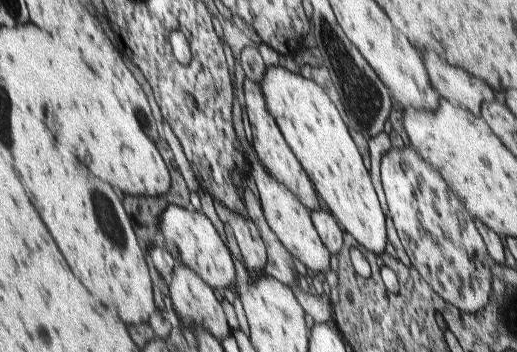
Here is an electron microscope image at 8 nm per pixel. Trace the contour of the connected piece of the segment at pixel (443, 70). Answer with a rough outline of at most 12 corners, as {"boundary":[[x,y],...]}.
{"boundary":[[432,51],[424,67],[436,91],[453,104],[467,105],[481,117],[477,104],[492,99],[486,83],[452,67]]}

